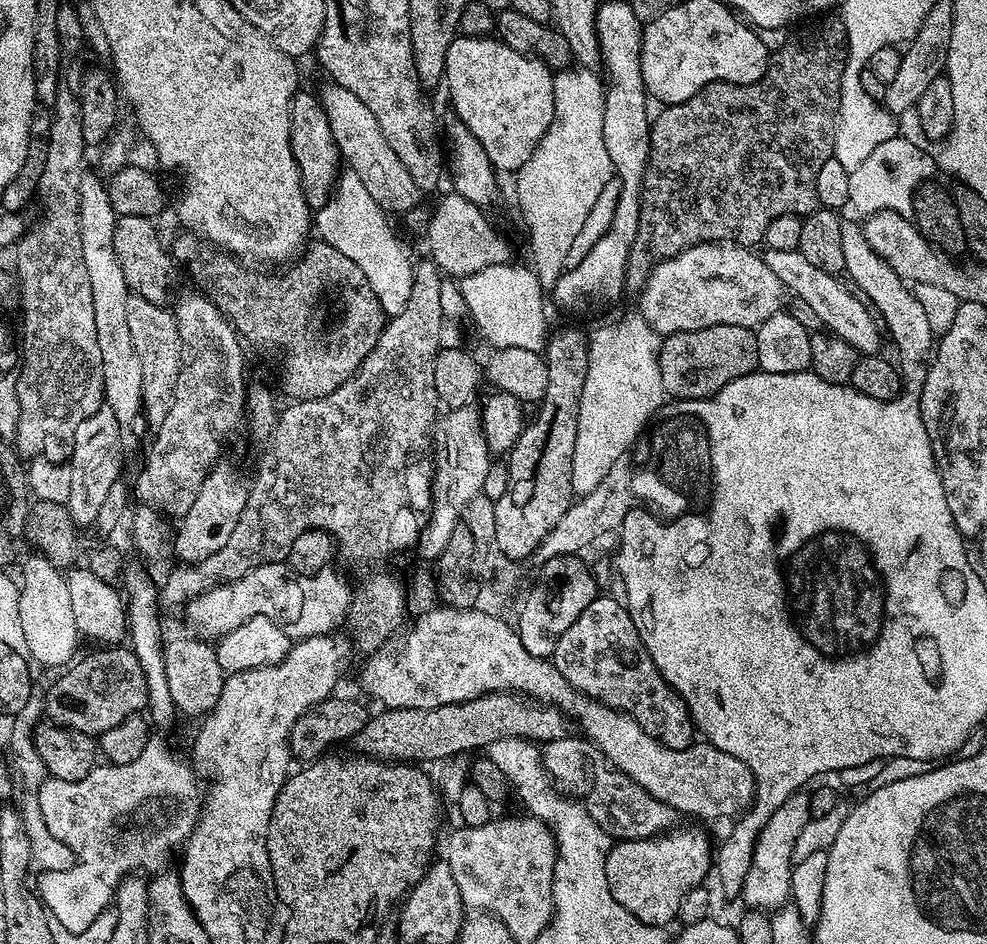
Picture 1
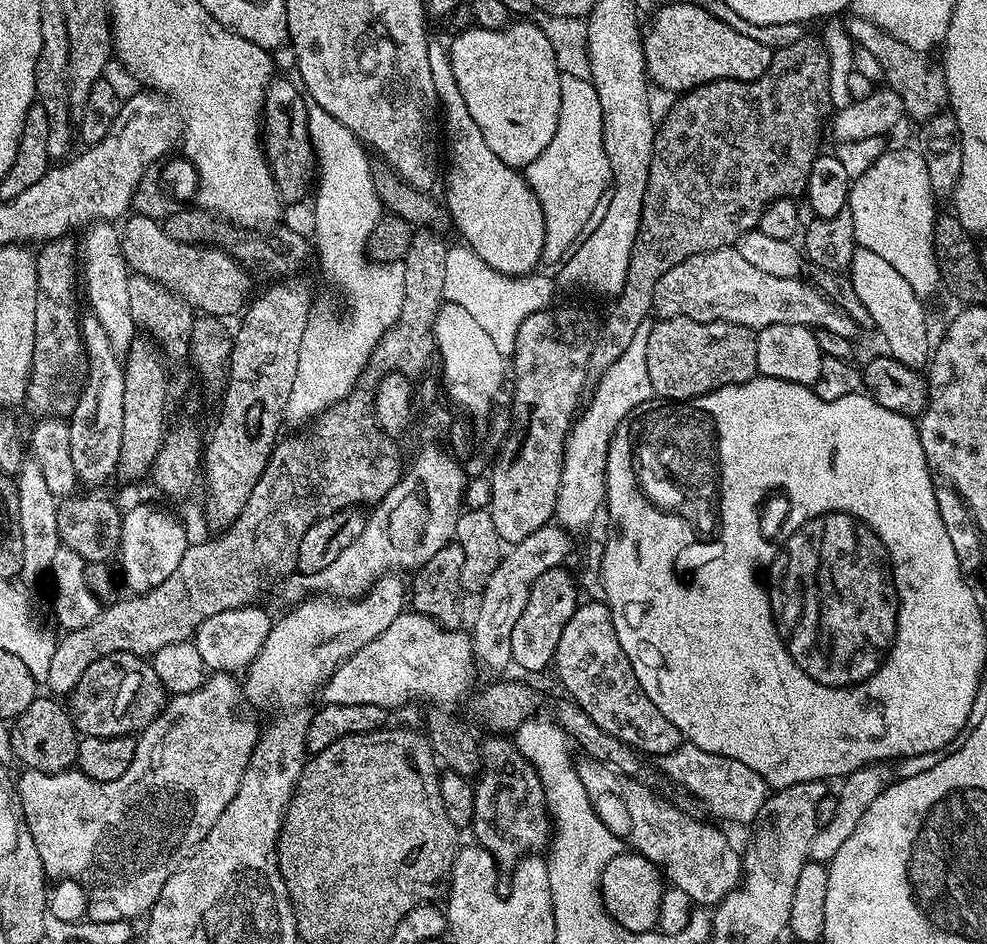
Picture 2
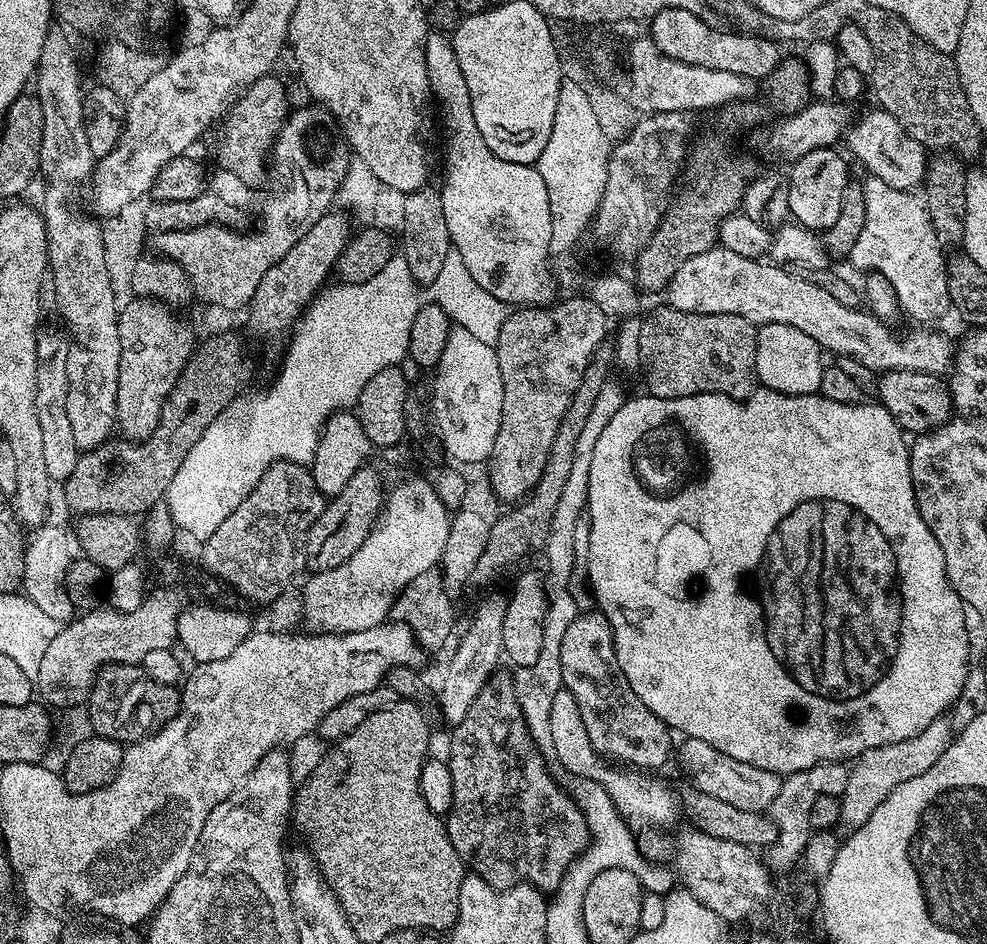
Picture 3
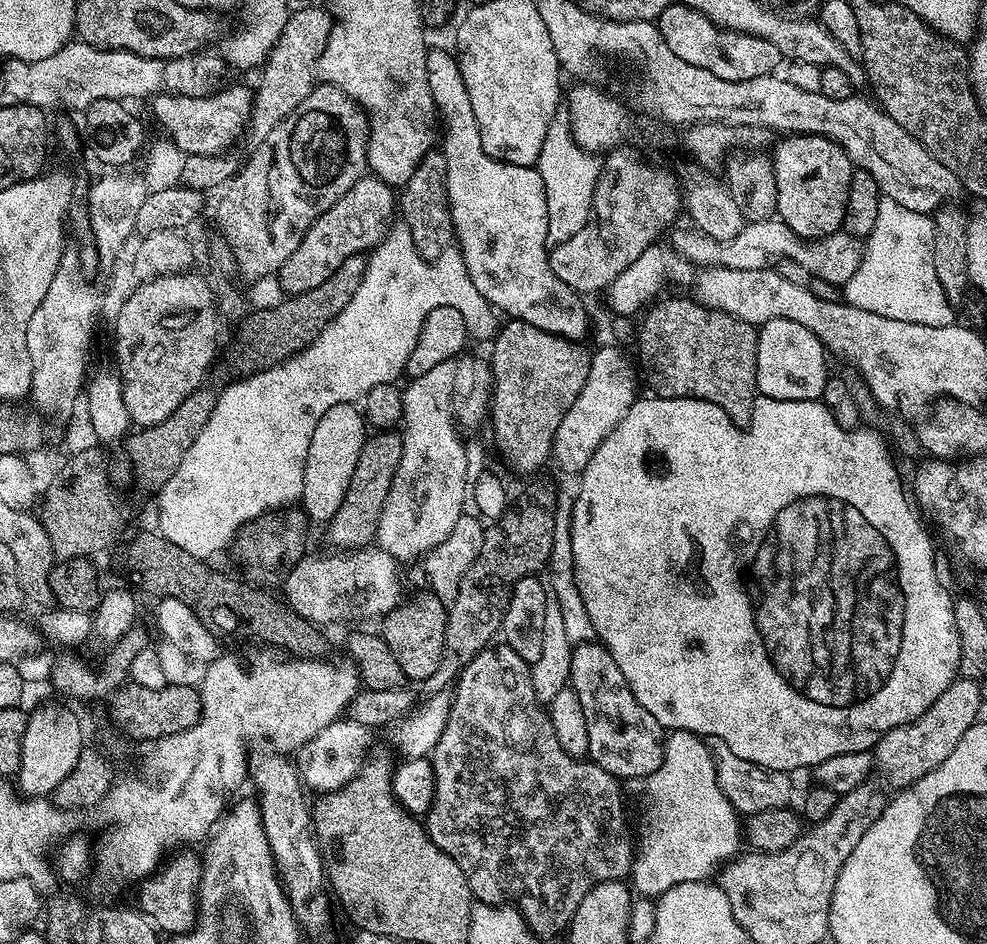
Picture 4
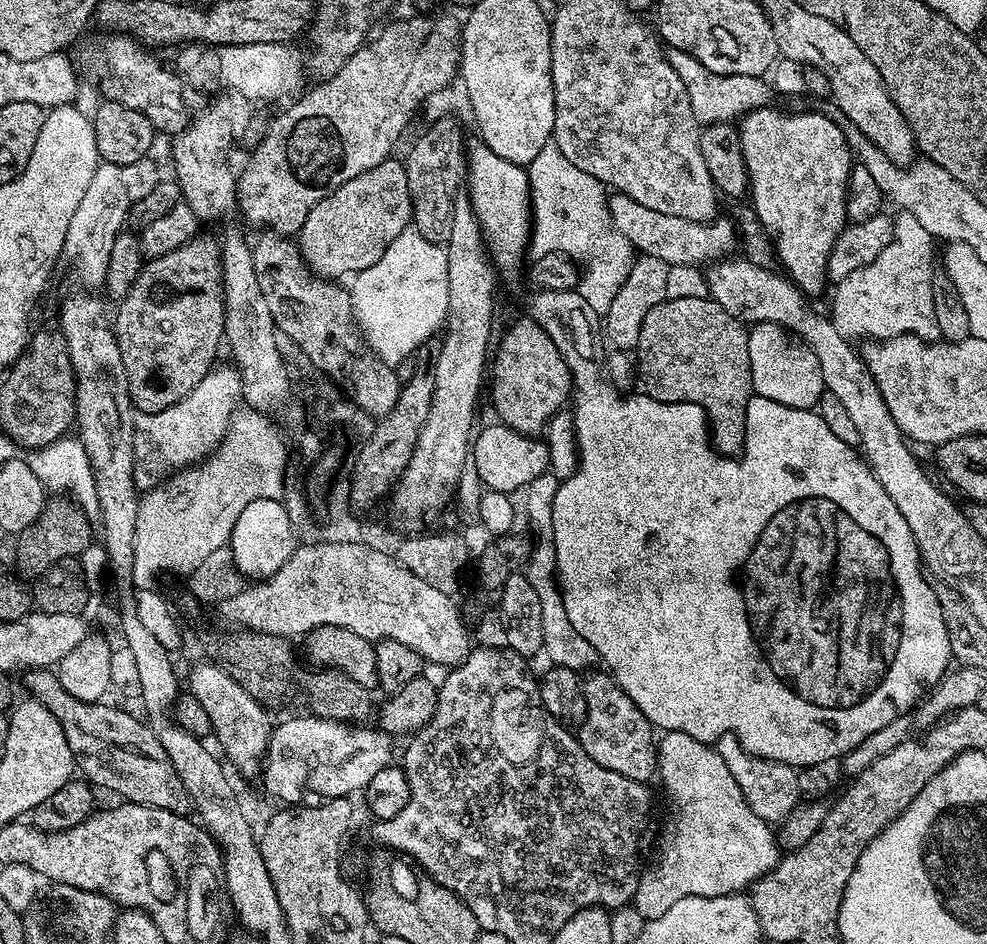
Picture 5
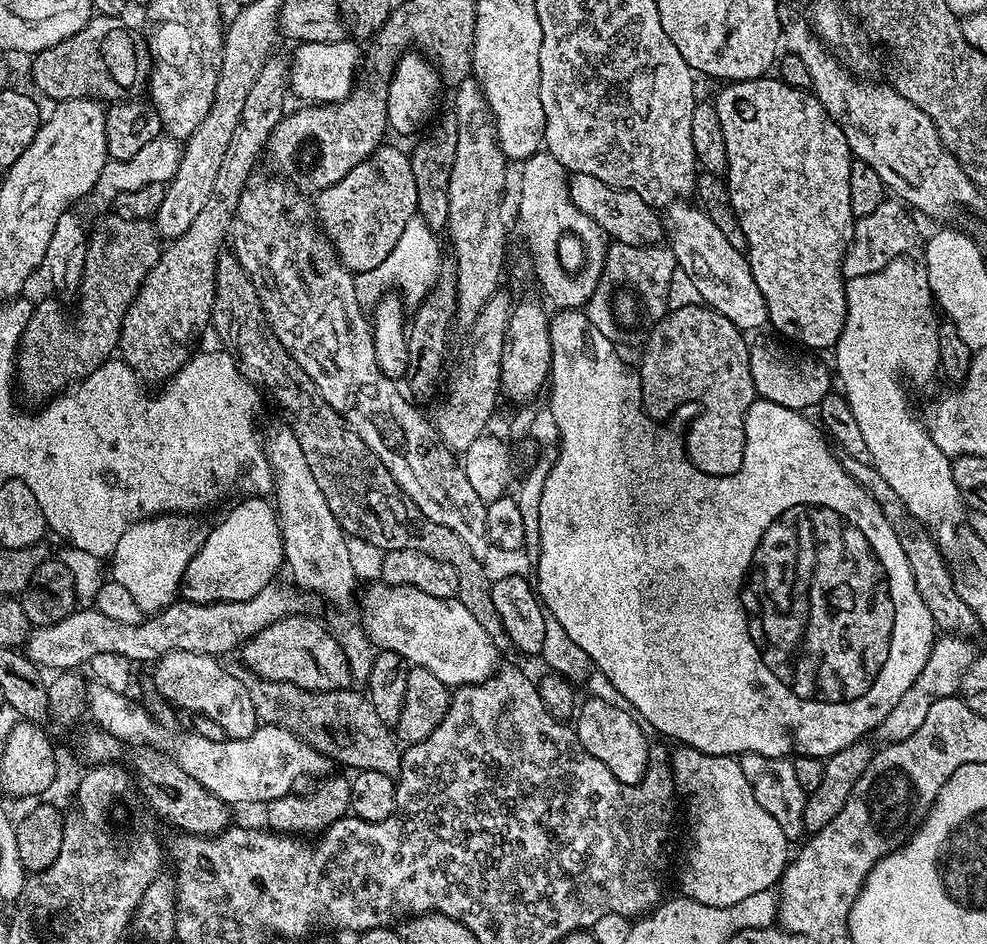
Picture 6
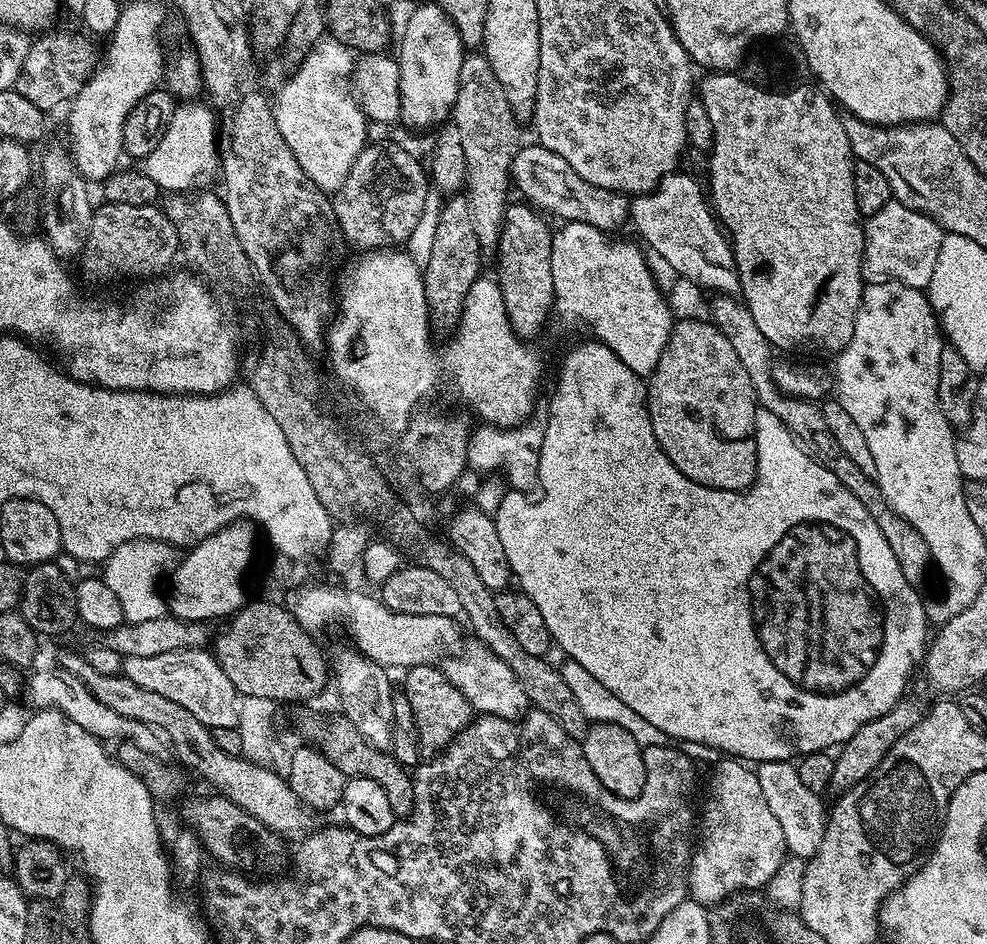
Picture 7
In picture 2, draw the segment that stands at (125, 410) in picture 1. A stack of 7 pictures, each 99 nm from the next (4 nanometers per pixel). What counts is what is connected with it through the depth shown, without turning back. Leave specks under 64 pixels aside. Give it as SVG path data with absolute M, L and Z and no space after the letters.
M93 220L83 229L82 240L82 292L88 295L91 315L106 330L110 346L119 354L127 354L137 337L138 326L130 314L130 269L122 254L120 231L115 223Z

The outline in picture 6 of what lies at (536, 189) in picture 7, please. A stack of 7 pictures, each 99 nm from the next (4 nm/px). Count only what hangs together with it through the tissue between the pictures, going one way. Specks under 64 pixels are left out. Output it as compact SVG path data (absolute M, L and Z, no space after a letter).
M575 173L570 180L570 188L578 210L600 225L607 236L618 243L659 245L666 236L666 224L661 213L647 204L631 188L615 188L606 182L598 182L590 174Z

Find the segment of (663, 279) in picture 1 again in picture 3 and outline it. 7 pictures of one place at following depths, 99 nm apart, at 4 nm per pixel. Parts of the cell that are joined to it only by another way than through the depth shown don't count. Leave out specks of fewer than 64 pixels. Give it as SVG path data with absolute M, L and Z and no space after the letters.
M719 246L702 254L694 254L694 258L676 267L674 278L666 289L667 303L673 308L694 314L738 314L738 318L746 318L757 326L762 324L794 326L794 330L810 334L810 338L814 338L814 342L818 342L825 353L849 356L878 374L890 370L918 370L928 372L932 376L940 376L953 367L954 344L942 333L908 332L905 336L895 336L892 333L891 323L880 320L863 307L842 306L842 302L837 302L827 290L818 290L814 282L806 282L804 275L796 273L795 276L792 273L795 271L775 262L764 263L763 259L742 258L742 254L734 254L734 250L726 250Z

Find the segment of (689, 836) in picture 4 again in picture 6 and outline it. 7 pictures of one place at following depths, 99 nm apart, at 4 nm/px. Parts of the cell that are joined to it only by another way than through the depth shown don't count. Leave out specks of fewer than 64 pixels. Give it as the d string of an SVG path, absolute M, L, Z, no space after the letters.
M683 746L677 749L677 752L671 753L670 763L679 799L688 807L688 832L692 835L692 845L680 872L679 891L689 900L697 900L706 906L729 908L758 891L775 889L790 863L790 841L782 826L778 826L774 814L762 810L749 779L742 774L739 759L734 756L707 756Z

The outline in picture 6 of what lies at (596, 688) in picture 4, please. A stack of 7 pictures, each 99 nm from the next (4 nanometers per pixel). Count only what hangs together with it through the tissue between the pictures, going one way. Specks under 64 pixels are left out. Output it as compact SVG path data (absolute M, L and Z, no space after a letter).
M593 698L586 700L580 708L580 717L574 721L576 736L582 746L590 754L594 754L594 758L598 758L598 762L602 762L602 766L606 766L606 770L610 770L610 774L618 778L618 782L639 784L648 770L650 747L650 740L644 737L645 729L641 721L631 711L611 705L610 702Z

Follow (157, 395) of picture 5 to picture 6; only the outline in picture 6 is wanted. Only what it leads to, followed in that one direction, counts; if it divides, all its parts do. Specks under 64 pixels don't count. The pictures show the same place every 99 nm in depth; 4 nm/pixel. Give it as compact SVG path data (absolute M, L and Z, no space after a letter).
M276 58L269 59L254 86L250 86L250 94L246 94L240 121L222 158L222 170L218 170L218 178L214 180L214 194L210 194L210 202L206 202L198 218L194 218L194 226L190 226L186 234L171 241L161 251L154 270L129 306L122 322L118 352L141 381L171 380L188 363L188 347L196 332L213 323L216 311L216 263L229 239L232 219L236 217L244 187L255 173L252 171L260 155L265 155L272 131L286 115L284 99L287 96L290 96L289 65Z

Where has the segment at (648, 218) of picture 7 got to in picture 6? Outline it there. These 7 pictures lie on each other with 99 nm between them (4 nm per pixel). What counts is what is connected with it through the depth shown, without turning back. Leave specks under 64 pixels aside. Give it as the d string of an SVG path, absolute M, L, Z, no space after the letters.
M673 202L666 209L666 228L671 236L673 232L670 249L676 256L678 267L693 278L703 303L730 318L741 332L751 334L755 328L765 327L768 324L768 306L758 282L754 280L747 255L734 250L734 246L726 242L719 223L713 217L711 220L708 217L711 215L703 207L688 203L692 202Z

